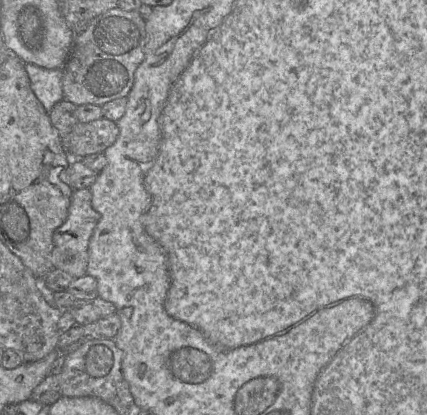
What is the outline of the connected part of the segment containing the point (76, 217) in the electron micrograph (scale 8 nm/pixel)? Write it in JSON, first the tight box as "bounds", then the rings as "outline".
{"bounds":[52,188,100,279],"outline":[[[89,188],[74,190],[66,221],[54,232],[52,262],[74,279],[87,275],[89,241],[100,220],[100,214],[92,207],[92,193]]]}

